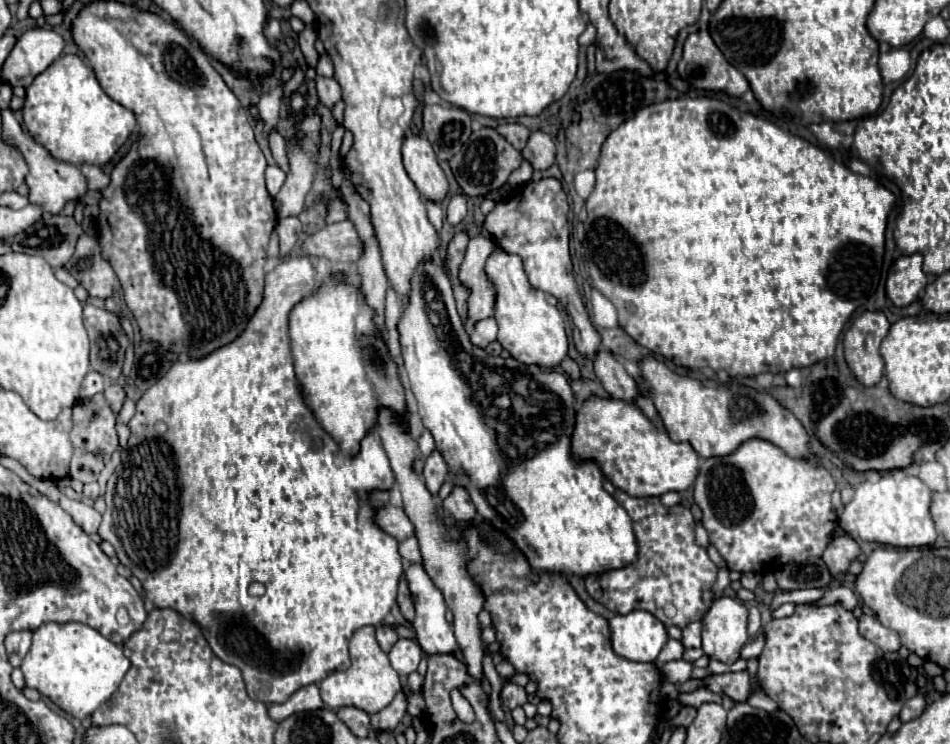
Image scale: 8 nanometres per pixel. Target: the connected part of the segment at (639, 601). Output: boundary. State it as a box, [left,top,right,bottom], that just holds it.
[585,491,717,629]

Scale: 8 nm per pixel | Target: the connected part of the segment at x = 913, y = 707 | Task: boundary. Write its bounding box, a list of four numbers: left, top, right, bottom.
[899,695,925,723]

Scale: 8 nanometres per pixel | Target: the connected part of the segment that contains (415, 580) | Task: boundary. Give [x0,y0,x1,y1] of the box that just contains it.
[405,565,459,655]

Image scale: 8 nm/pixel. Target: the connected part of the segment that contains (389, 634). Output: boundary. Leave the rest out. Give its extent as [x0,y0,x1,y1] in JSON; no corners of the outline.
[377,625,397,653]

